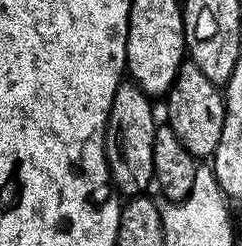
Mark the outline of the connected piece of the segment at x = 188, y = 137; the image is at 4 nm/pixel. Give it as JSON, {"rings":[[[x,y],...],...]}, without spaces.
{"rings":[[[188,59],[183,60],[178,68],[174,86],[165,94],[166,117],[170,130],[188,147],[188,151],[196,159],[213,158],[216,147],[220,143],[220,131],[224,131],[224,115],[226,103],[219,86],[212,83],[200,71],[200,67],[193,65]]]}

